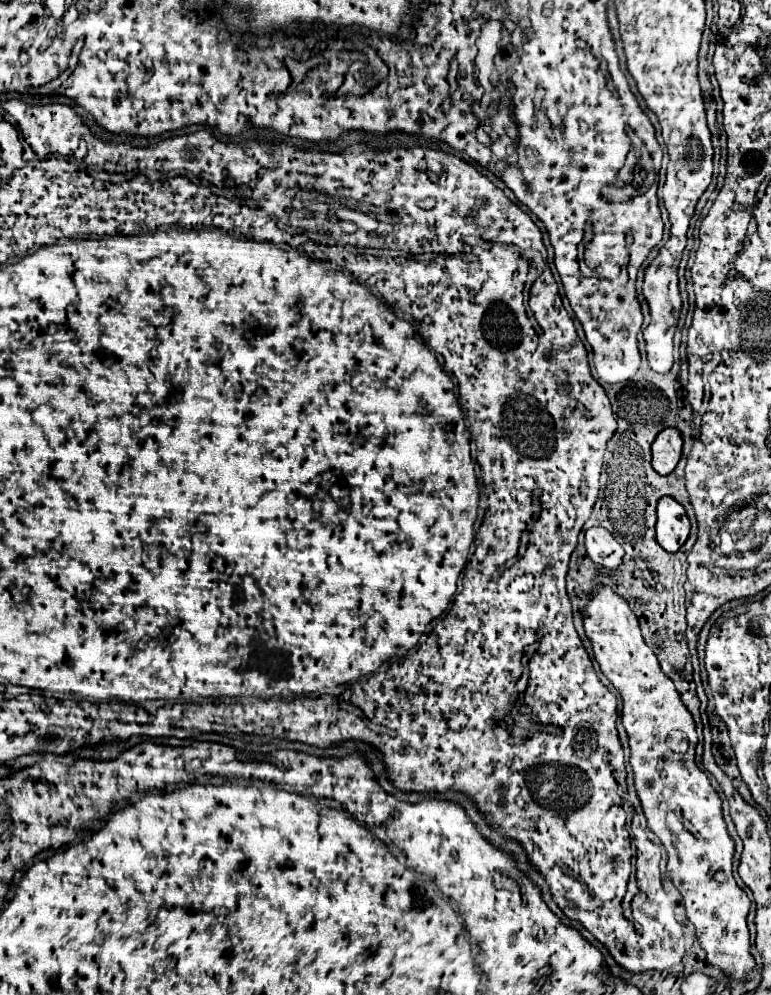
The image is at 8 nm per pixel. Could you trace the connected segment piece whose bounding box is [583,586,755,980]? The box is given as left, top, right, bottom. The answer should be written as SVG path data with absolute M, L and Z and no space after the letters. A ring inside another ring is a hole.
M599 586L593 590L593 596L589 600L589 606L583 612L585 632L593 642L595 660L599 662L601 672L605 678L619 690L623 698L623 728L629 736L629 748L631 748L631 768L635 778L635 790L643 806L643 814L649 822L649 828L657 834L665 850L669 852L667 870L673 878L673 884L683 896L685 912L688 920L695 926L697 940L701 948L707 952L707 962L719 966L725 974L731 978L747 978L747 974L755 968L755 960L749 954L749 930L747 930L747 912L749 912L749 896L735 884L733 872L731 872L731 860L733 860L733 840L727 832L723 814L721 814L721 798L711 786L705 772L701 772L695 764L695 746L697 746L697 734L695 734L695 722L693 716L683 706L679 692L675 690L673 682L661 672L655 653L644 641L639 630L639 622L629 608L629 604L615 594L613 588ZM673 730L681 730L689 738L689 748L683 754L673 752L667 746L667 736Z

